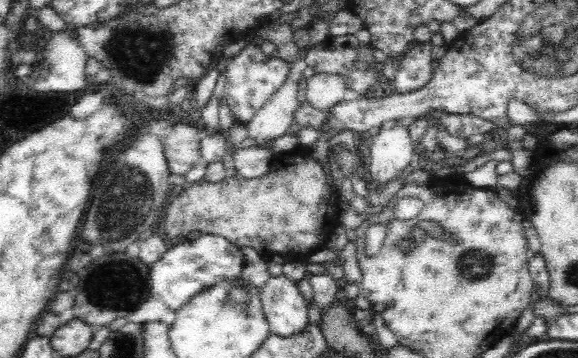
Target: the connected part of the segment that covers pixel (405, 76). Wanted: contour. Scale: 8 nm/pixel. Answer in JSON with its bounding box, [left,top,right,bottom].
[393,42,433,93]

